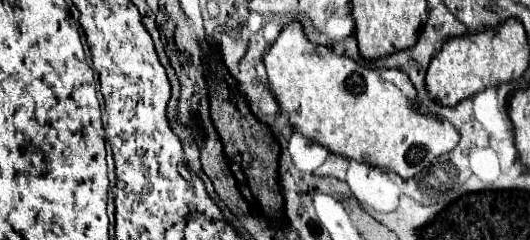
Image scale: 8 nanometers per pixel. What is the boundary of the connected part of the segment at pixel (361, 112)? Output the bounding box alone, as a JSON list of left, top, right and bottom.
[264,21,460,179]

